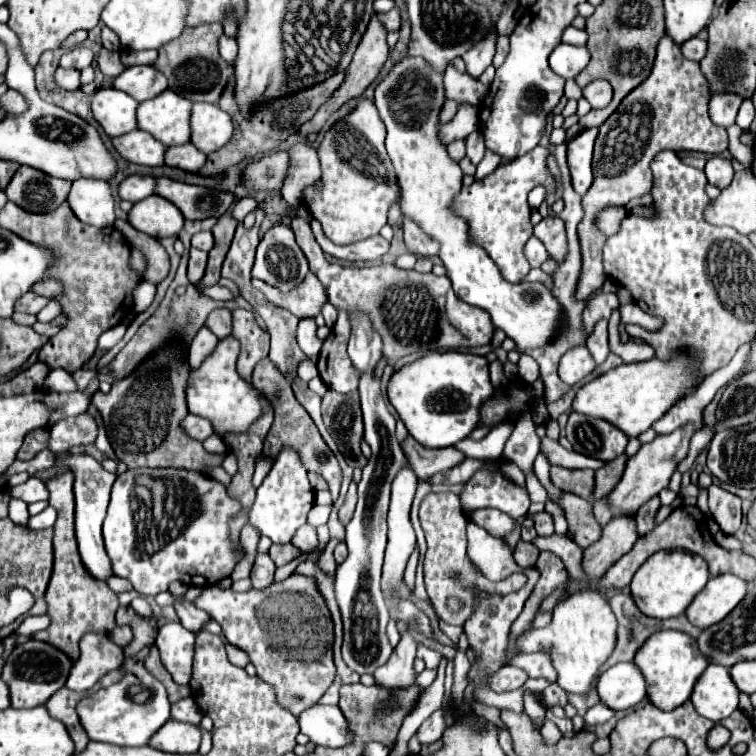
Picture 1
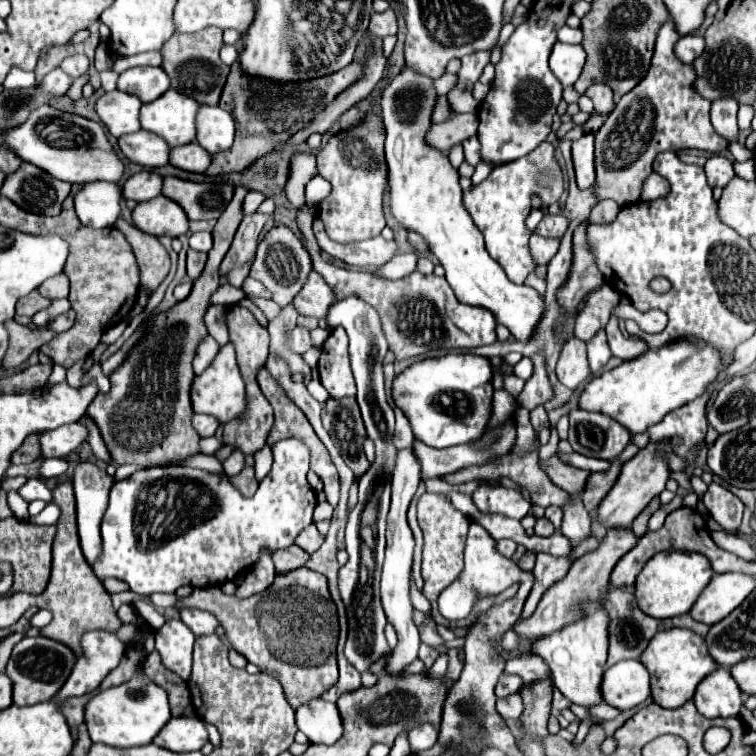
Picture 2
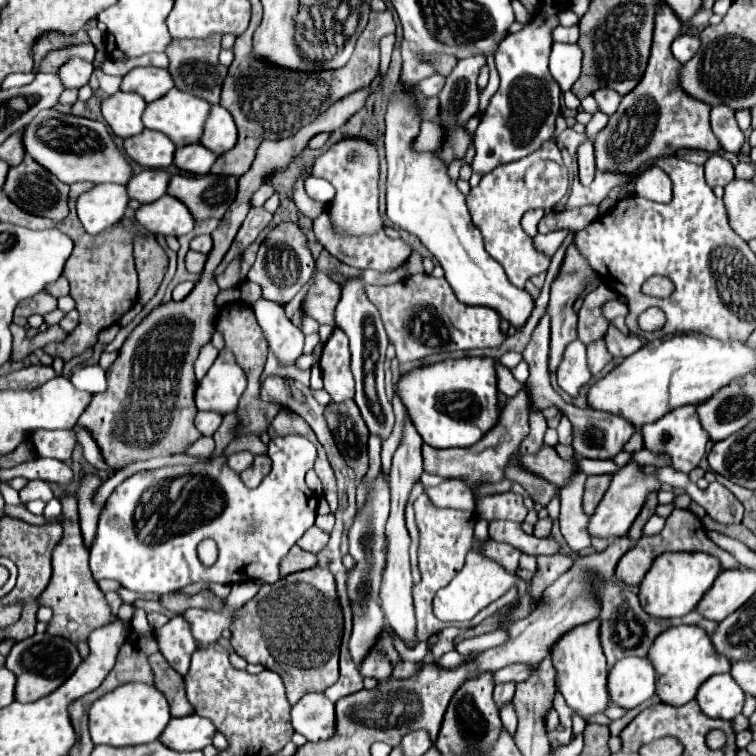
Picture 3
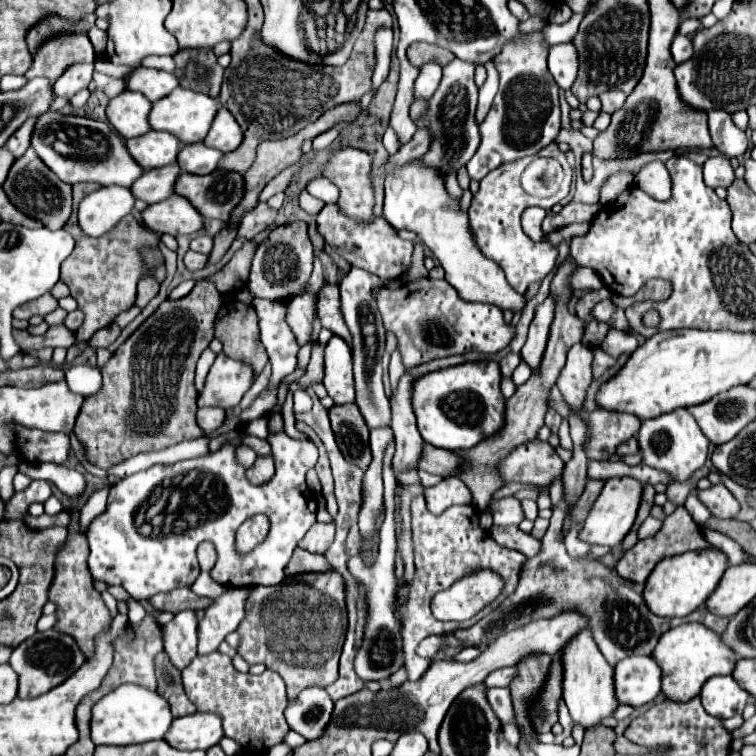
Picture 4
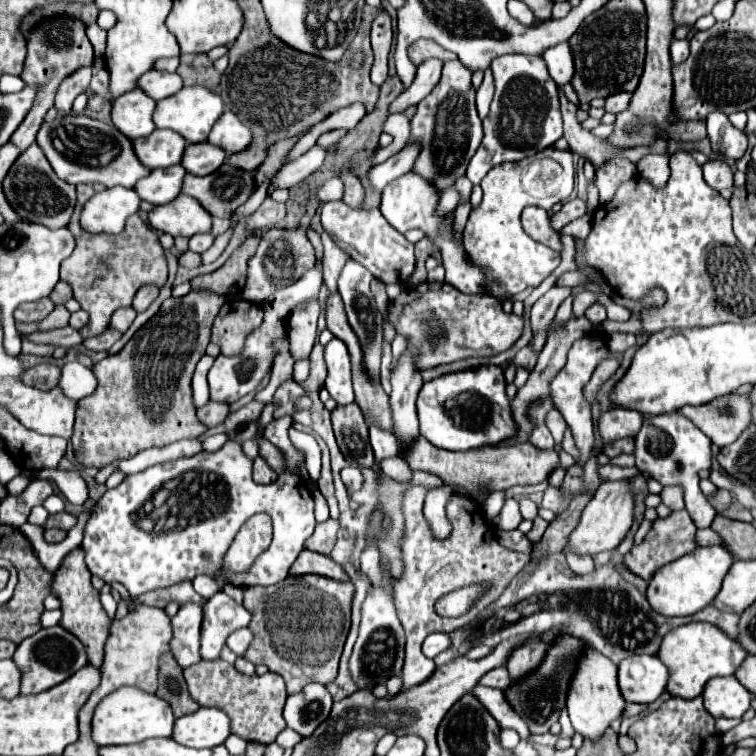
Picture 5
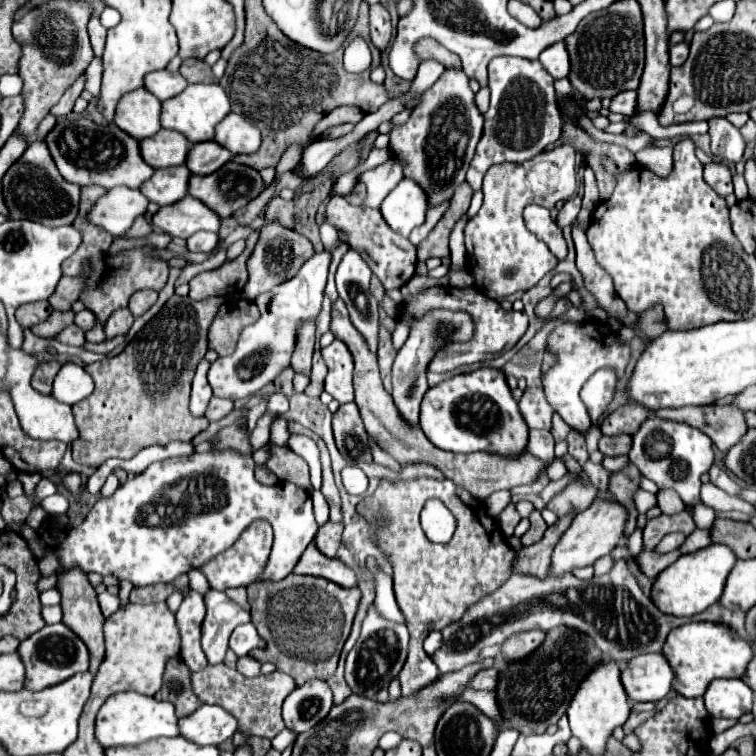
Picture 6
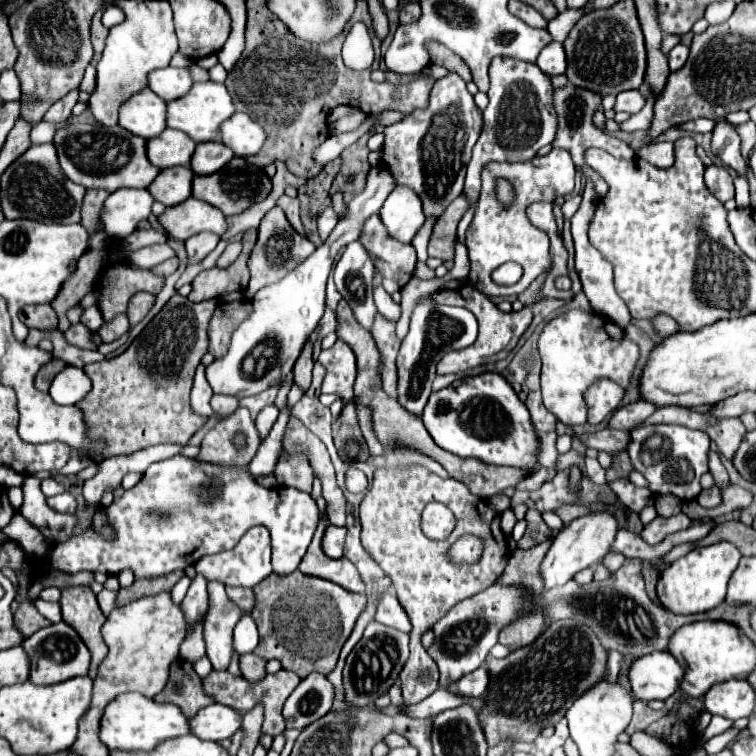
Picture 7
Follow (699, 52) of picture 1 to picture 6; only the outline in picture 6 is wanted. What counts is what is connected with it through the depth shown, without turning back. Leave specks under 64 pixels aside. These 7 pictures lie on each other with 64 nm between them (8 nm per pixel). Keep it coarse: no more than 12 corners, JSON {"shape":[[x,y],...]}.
{"shape":[[688,44],[670,46],[670,66],[682,66],[688,58]]}

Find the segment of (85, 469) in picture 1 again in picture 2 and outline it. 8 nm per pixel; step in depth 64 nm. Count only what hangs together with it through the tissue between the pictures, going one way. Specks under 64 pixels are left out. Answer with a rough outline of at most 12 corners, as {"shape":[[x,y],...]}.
{"shape":[[80,462],[74,474],[78,536],[86,560],[100,554],[100,520],[112,478]]}

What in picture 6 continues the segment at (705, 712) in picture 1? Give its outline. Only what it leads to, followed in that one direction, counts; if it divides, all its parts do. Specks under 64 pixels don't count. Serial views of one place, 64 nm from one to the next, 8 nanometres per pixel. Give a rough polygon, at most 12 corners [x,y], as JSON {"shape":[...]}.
{"shape":[[714,680],[706,694],[710,716],[734,718],[752,710],[744,680]]}

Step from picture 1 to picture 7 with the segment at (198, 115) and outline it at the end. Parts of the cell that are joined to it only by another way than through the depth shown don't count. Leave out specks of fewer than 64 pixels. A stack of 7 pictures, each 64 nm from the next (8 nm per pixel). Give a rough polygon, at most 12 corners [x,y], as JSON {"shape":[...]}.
{"shape":[[238,112],[222,124],[222,142],[236,156],[254,156],[266,132]]}

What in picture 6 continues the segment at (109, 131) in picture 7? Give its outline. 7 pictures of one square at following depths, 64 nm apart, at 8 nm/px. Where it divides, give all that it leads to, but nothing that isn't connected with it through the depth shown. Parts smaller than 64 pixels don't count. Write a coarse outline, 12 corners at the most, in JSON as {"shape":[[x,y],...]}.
{"shape":[[60,118],[46,138],[78,186],[140,188],[154,168],[114,124]]}

